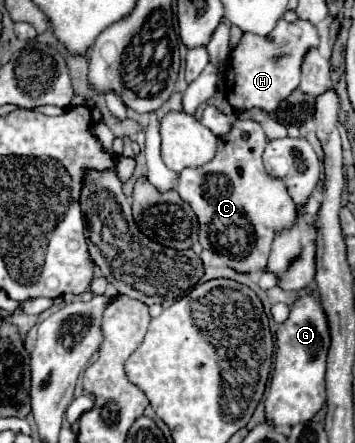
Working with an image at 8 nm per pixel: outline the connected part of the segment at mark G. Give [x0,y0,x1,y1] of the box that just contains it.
[264,294,330,426]

